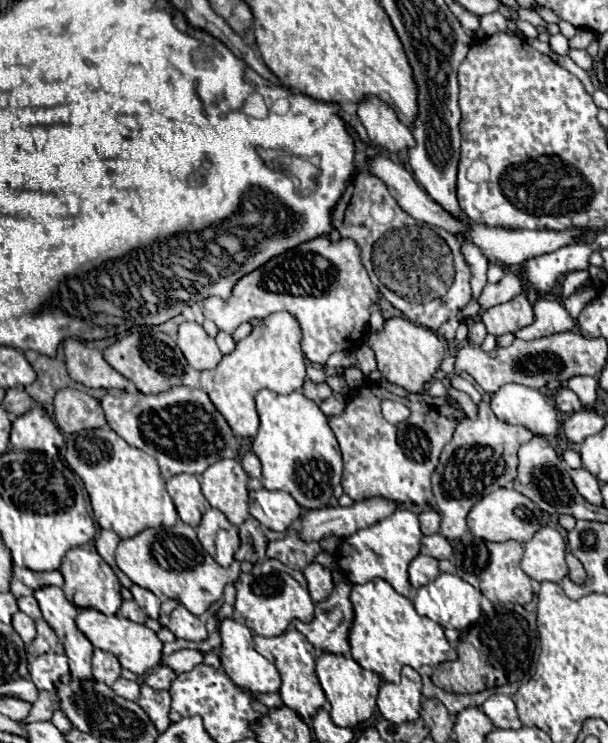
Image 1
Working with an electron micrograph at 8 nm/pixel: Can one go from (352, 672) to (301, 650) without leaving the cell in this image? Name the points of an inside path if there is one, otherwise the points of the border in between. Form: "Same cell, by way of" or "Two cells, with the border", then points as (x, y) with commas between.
Two cells, with the border (319, 655), (318, 659), (316, 660), (316, 674), (319, 678), (321, 687), (323, 688), (323, 691), (325, 692), (327, 699), (329, 700), (330, 710)

